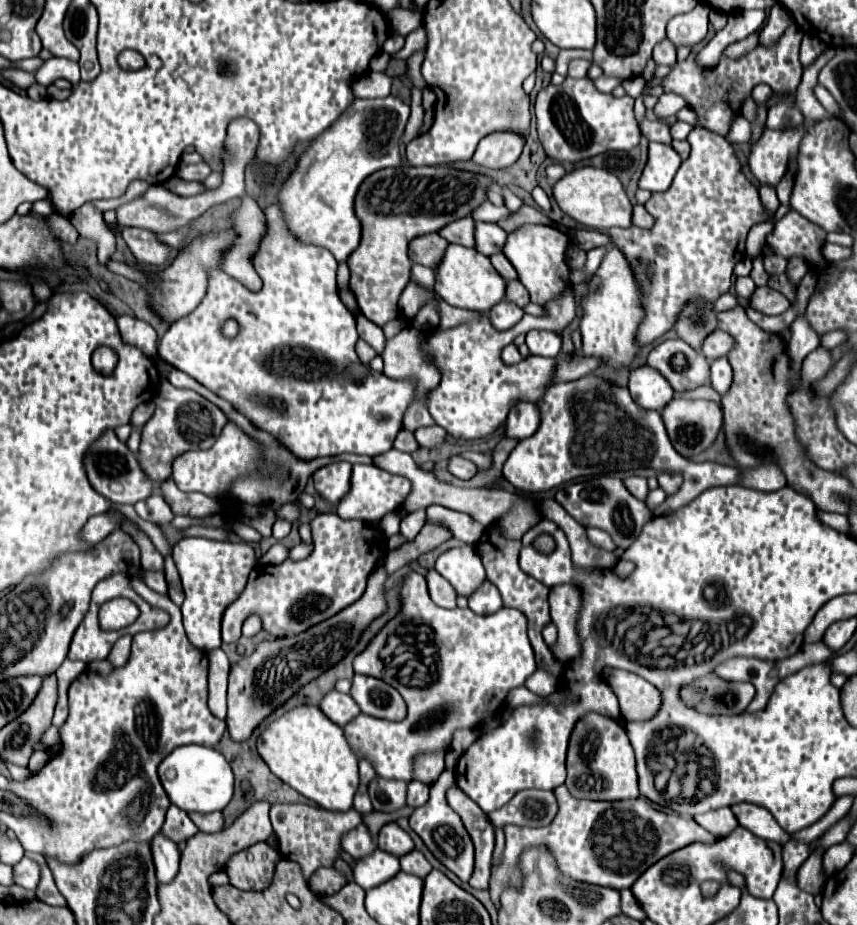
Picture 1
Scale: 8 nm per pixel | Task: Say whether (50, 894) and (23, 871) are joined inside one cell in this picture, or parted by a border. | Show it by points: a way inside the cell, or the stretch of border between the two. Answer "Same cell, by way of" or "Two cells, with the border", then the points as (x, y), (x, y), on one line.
Two cells, with the border (27, 854), (33, 861), (35, 861), (35, 863), (38, 863), (40, 867), (39, 884), (37, 885), (35, 891)

